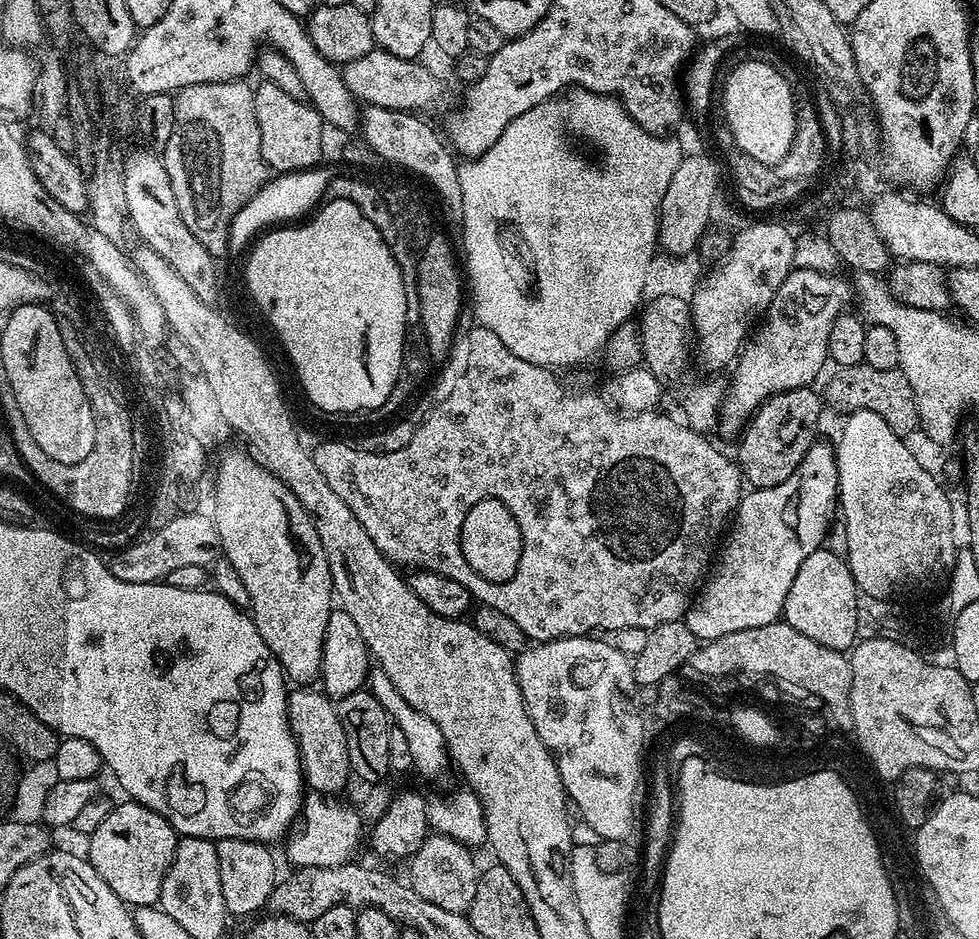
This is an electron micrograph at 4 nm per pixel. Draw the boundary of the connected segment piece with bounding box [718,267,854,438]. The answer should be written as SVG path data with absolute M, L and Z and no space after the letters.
M795 267L783 280L778 293L771 300L771 306L763 317L762 323L751 335L750 341L744 346L737 357L734 374L728 382L723 406L720 409L719 431L726 436L737 437L757 411L770 397L790 389L809 387L819 376L822 368L828 364L829 338L832 328L838 319L847 313L847 308L854 300L854 292L849 284L838 276L828 272L806 270Z

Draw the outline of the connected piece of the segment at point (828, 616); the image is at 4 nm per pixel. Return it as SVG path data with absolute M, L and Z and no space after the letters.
M822 546L814 554L810 554L810 558L802 562L802 566L798 566L798 574L794 574L794 582L790 582L790 594L786 594L783 623L794 626L798 634L806 634L806 638L814 638L814 642L830 650L847 653L857 643L855 619L858 618L860 608L856 603L856 596L858 597L858 589L848 569L847 559L841 553L839 556L838 553L831 552L828 546Z

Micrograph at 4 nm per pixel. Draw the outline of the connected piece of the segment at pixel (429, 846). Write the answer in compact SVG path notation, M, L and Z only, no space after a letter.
M429 834L407 861L407 883L412 885L418 895L426 898L426 902L434 902L434 906L442 906L442 910L467 913L468 907L474 902L478 877L478 867L472 852L471 847L459 844L454 838Z

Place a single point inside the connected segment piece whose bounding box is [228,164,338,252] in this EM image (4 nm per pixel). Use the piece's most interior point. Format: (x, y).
(286, 196)

